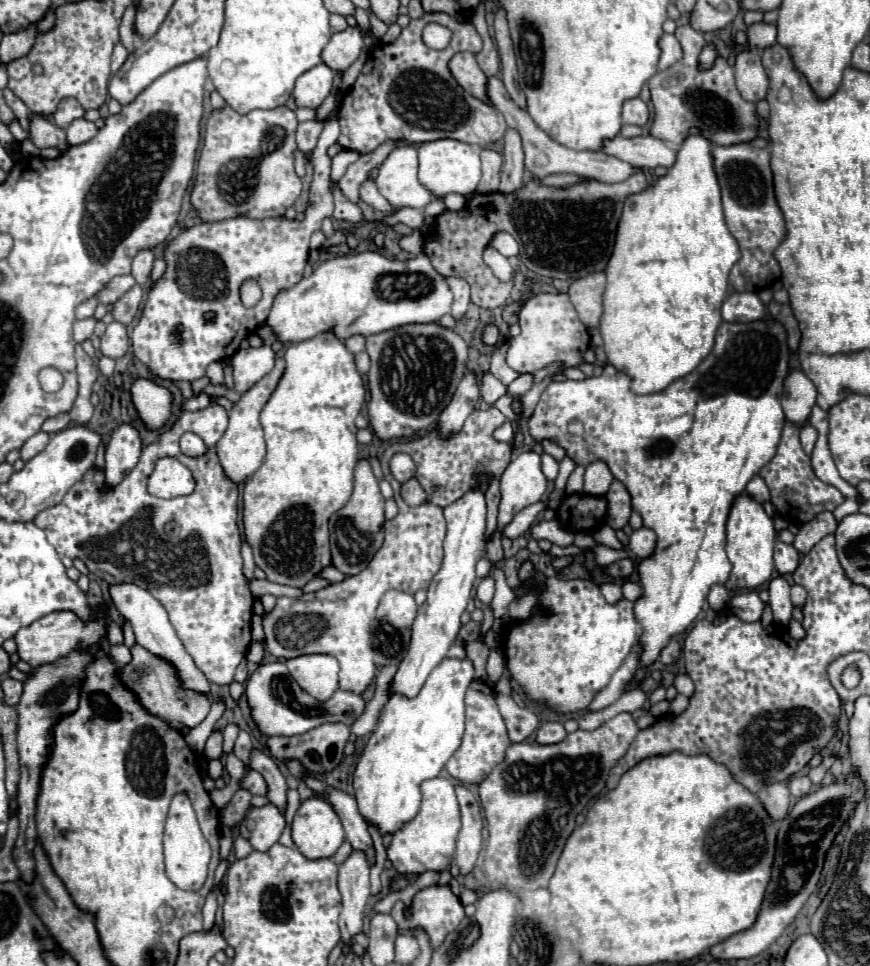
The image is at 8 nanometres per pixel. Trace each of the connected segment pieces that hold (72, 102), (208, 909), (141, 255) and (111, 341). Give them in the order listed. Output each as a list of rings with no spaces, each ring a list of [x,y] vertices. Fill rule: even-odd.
[[[64,98],[58,106],[58,110],[54,112],[54,122],[66,130],[72,124],[72,120],[82,118],[82,116],[84,116],[84,108],[78,104],[78,100],[76,98]]]
[[[212,888],[204,902],[204,928],[212,928],[214,914],[216,914],[216,890]]]
[[[142,250],[136,254],[134,262],[132,262],[132,276],[134,280],[142,286],[148,282],[150,278],[150,270],[152,270],[152,262],[154,262],[154,252],[152,250]]]
[[[112,322],[106,326],[106,332],[102,336],[102,346],[100,346],[100,352],[108,358],[122,358],[126,352],[128,352],[130,344],[128,344],[128,332],[126,332],[126,326],[120,324],[120,322]]]

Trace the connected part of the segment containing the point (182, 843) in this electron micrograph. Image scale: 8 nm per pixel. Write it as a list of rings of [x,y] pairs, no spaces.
[[[184,792],[176,794],[170,804],[166,828],[164,828],[164,858],[166,858],[166,876],[182,890],[200,890],[208,864],[210,864],[210,846],[200,832],[194,808]]]

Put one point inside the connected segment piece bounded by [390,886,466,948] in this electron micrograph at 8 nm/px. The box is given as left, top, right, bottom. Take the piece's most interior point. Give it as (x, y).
(437, 910)

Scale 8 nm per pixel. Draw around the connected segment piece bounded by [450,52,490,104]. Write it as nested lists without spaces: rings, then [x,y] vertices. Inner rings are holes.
[[[460,52],[456,54],[452,60],[450,60],[450,72],[452,76],[456,78],[456,82],[466,90],[470,92],[472,96],[476,96],[478,100],[490,104],[488,100],[488,94],[486,94],[486,74],[480,70],[478,62],[476,62],[476,56],[470,54],[470,52]]]

